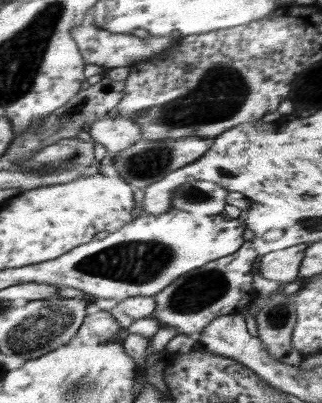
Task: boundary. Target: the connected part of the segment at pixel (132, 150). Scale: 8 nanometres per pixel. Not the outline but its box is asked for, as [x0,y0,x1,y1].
[106,137,212,191]

